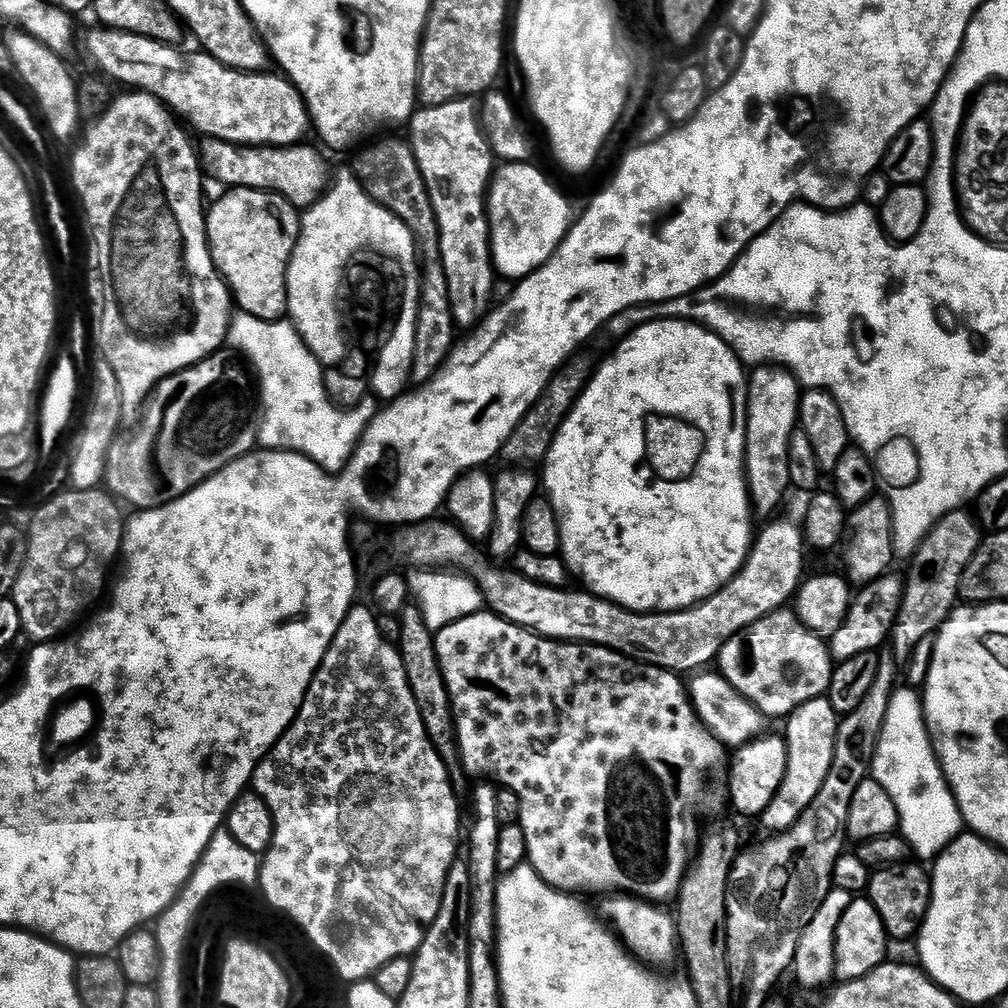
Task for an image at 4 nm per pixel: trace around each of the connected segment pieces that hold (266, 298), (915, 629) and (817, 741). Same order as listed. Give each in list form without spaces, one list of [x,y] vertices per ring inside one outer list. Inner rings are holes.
[[[234,188],[211,201],[206,212],[208,249],[220,277],[228,285],[235,307],[241,312],[263,320],[282,320],[288,316],[288,267],[294,246],[300,237],[301,213],[277,192],[253,188]]]
[[[968,510],[951,512],[934,525],[920,548],[910,557],[908,580],[903,581],[904,597],[900,613],[892,628],[891,645],[900,654],[910,654],[922,642],[922,638],[933,638],[948,617],[956,611],[960,600],[962,574],[974,558],[982,539],[982,524]]]
[[[824,696],[798,706],[787,717],[788,769],[782,778],[778,794],[774,794],[762,817],[762,823],[769,828],[770,833],[779,834],[793,828],[801,814],[810,806],[810,802],[818,798],[818,790],[822,790],[826,774],[830,774],[830,766],[834,762],[834,746],[840,722],[841,717]]]

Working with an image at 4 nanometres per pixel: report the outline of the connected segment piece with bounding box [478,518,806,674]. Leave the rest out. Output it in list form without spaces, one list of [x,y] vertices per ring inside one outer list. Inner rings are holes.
[[[776,518],[764,533],[755,537],[748,558],[740,567],[739,574],[734,577],[725,588],[719,588],[708,600],[696,604],[692,608],[683,608],[680,612],[631,612],[620,604],[613,604],[611,600],[605,600],[603,596],[597,596],[587,590],[572,592],[568,588],[551,588],[536,584],[527,580],[522,575],[513,575],[514,578],[503,576],[500,572],[484,572],[478,576],[478,582],[487,607],[498,616],[503,616],[511,624],[517,624],[537,632],[539,636],[547,636],[550,640],[567,640],[578,644],[597,644],[603,648],[609,648],[615,652],[621,652],[623,656],[629,656],[631,660],[639,660],[645,664],[653,664],[659,668],[669,668],[677,674],[695,673],[697,670],[708,666],[712,660],[719,657],[722,646],[734,634],[738,634],[746,626],[758,622],[771,612],[783,609],[784,604],[795,597],[801,583],[804,572],[804,552],[806,553],[806,541],[799,523],[791,524],[788,520]]]

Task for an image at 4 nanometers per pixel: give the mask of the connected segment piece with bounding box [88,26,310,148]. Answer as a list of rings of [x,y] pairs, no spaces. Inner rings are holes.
[[[95,27],[88,32],[88,52],[93,62],[101,68],[97,69],[117,85],[128,84],[124,86],[158,97],[181,121],[189,120],[201,132],[201,137],[225,140],[228,144],[286,148],[301,143],[308,128],[310,132],[308,106],[292,81],[283,75],[268,76],[267,71],[239,72],[218,62],[203,50],[179,52],[179,47],[151,40],[149,36],[123,32],[117,28]]]

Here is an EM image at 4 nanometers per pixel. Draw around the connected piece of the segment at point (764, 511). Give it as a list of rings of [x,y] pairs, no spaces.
[[[756,366],[748,376],[748,421],[744,471],[748,481],[748,498],[757,517],[777,515],[784,495],[790,492],[790,438],[800,419],[802,385],[787,368]]]

